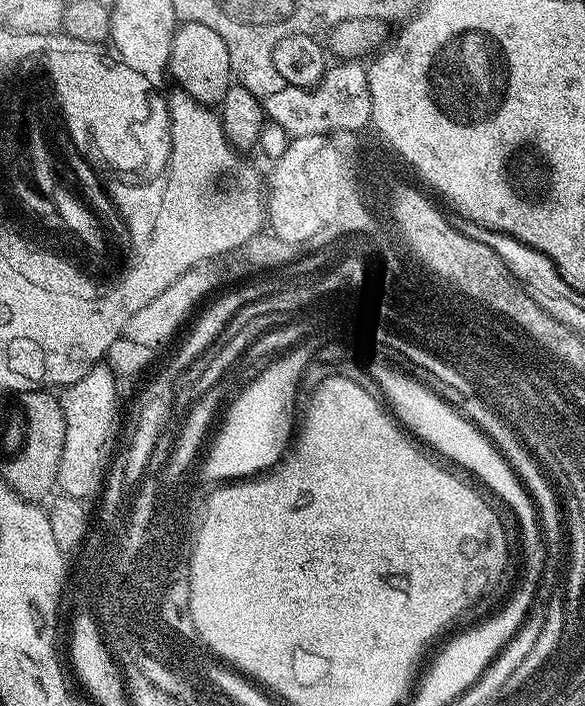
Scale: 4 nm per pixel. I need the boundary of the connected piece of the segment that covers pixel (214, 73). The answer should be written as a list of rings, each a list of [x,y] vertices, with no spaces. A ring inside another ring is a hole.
[[[202,22],[181,23],[172,36],[172,49],[168,59],[168,72],[177,80],[179,91],[190,94],[199,104],[219,106],[224,103],[226,90],[233,87],[230,50],[222,42],[218,30],[202,26]]]

